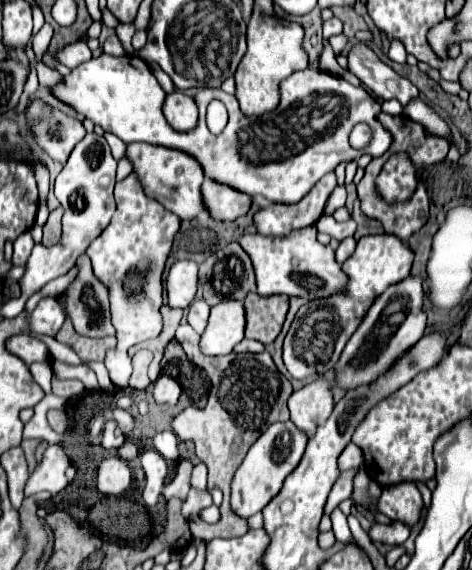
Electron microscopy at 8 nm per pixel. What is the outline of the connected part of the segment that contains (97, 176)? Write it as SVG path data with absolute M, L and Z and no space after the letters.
M88 132L72 150L68 162L64 164L62 172L56 178L56 198L60 200L64 208L64 218L62 218L62 228L64 236L60 244L56 246L42 246L36 244L26 266L24 266L24 276L20 278L20 288L24 300L28 300L34 292L38 292L44 284L50 280L66 274L76 258L88 248L88 244L108 226L116 204L114 204L114 190L116 184L116 160L110 154L110 146L104 136L98 136L94 132Z

